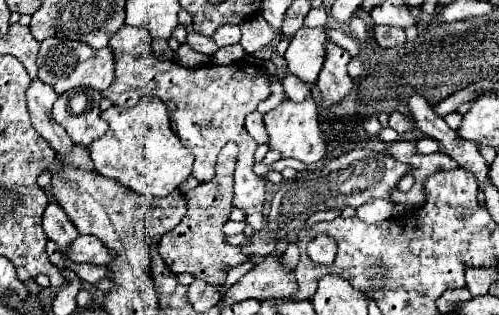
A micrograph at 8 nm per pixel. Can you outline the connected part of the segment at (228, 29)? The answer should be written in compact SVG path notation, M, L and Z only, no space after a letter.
M223 26L223 28L217 28L211 38L215 40L217 46L229 46L241 40L241 30L239 26Z

